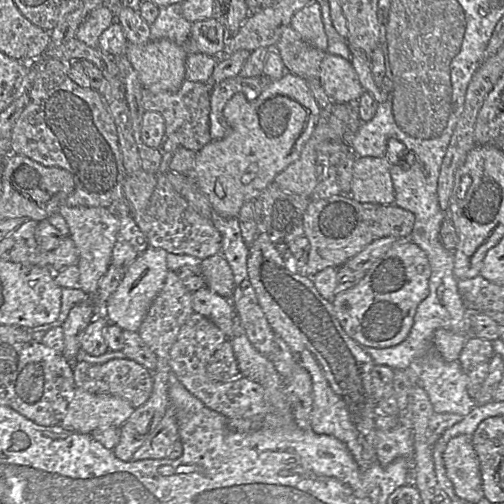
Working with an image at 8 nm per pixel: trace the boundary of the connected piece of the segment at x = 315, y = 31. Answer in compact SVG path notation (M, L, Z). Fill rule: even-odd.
M309 3L297 11L292 17L291 26L308 44L321 51L327 51L328 38L324 30L319 3Z

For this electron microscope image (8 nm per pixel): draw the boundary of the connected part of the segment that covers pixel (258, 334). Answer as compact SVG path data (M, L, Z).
M245 279L236 287L231 303L251 344L259 353L271 358L274 355L275 333L269 325L249 279Z

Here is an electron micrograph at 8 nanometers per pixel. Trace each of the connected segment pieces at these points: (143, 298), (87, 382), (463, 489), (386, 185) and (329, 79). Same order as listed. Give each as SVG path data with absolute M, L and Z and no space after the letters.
M149 247L129 266L124 273L123 279L102 306L98 306L98 316L106 316L110 323L122 330L138 332L146 314L154 299L162 290L168 272L168 252L161 248Z
M127 358L112 359L101 364L85 361L73 362L73 376L75 387L92 394L121 397L135 409L148 401L154 383L153 373L150 370Z
M461 434L450 439L443 452L443 461L457 496L478 503L484 494L480 462L471 436Z
M356 157L350 196L360 203L394 204L390 167L387 157Z
M326 53L319 79L334 103L357 102L365 91L351 61L337 55Z

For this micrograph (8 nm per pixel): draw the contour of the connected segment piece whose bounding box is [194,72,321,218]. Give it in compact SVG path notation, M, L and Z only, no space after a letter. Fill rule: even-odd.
M287 72L280 79L272 80L256 100L247 100L243 93L235 94L224 108L230 132L224 138L205 145L198 152L195 162L194 177L214 211L226 218L238 217L246 202L258 198L280 172L299 158L304 145L314 132L320 112L321 108L306 80L291 72Z

